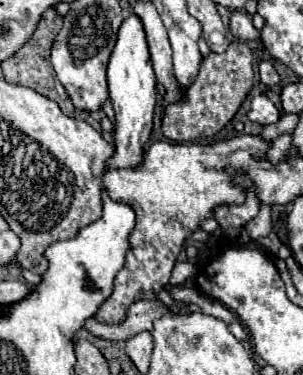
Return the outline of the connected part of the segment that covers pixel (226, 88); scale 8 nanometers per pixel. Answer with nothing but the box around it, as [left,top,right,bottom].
[163,42,254,142]

